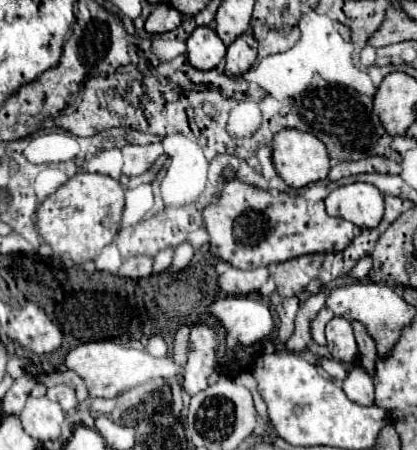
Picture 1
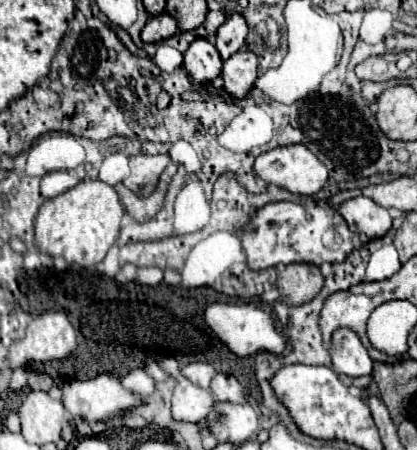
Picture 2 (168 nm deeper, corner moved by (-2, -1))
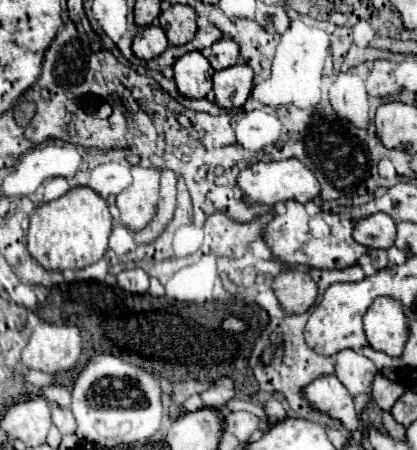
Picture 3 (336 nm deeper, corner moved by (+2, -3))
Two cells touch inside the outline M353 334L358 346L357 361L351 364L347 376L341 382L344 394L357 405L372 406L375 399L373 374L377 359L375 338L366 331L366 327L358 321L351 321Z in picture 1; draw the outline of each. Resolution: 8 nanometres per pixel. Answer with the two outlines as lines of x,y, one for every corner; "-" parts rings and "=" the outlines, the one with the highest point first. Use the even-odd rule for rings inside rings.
351,321
353,334
361,354
361,364
370,376
373,376
375,370
375,361
377,359
377,345
375,338
366,331
366,327
358,321
=
358,354
357,361
351,364
347,376
341,382
344,394
350,401
357,405
372,406
375,399
375,385
373,376
362,367
361,354

